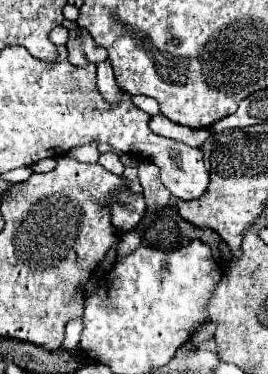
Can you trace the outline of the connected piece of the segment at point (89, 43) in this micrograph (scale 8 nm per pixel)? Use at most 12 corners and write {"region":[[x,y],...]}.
{"region":[[80,26],[70,30],[68,62],[84,66],[108,58]]}

